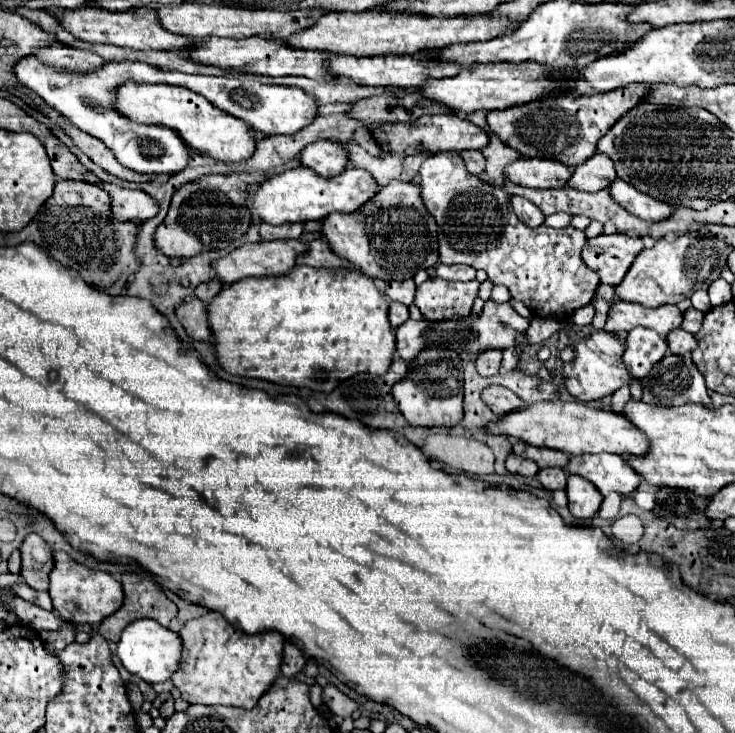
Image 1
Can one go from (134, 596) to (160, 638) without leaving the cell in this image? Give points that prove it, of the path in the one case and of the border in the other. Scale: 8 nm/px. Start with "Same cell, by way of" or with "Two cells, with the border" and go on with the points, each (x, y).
Two cells, with the border (112, 645), (120, 639), (123, 629), (129, 623), (139, 619), (154, 619), (159, 625), (169, 628)

